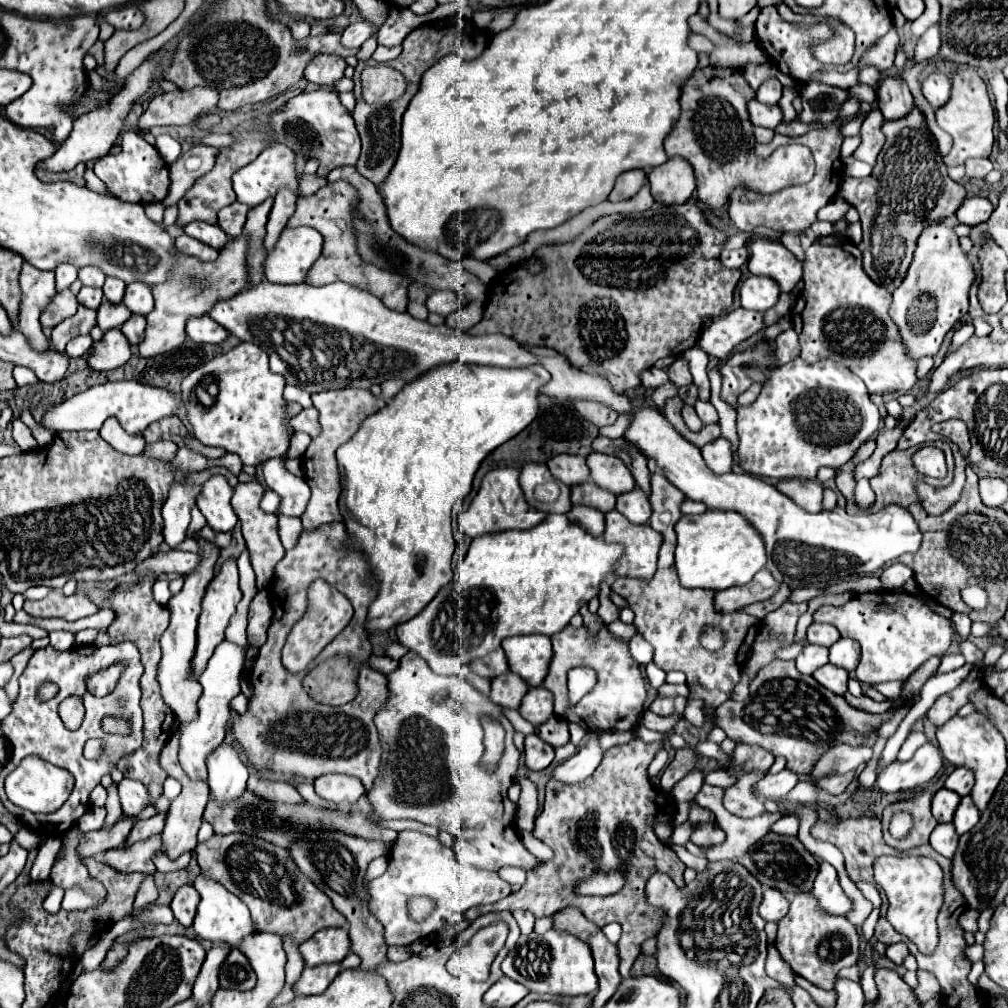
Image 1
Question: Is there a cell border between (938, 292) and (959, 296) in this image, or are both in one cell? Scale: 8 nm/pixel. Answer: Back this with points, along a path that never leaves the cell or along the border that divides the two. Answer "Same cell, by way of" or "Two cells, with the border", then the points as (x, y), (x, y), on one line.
Same cell, by way of (949, 294)

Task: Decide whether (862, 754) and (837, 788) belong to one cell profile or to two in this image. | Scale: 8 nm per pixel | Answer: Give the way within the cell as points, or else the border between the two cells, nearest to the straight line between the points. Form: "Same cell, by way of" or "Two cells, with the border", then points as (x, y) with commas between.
Two cells, with the border (815, 781), (818, 780), (820, 777), (826, 776), (832, 772), (845, 773), (856, 769)

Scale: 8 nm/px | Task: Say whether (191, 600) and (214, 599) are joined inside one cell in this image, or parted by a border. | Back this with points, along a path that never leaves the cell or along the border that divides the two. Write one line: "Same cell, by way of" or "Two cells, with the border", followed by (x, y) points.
Two cells, with the border (196, 680), (191, 678), (190, 673), (191, 660), (196, 648), (198, 619), (201, 615), (203, 596), (214, 576)

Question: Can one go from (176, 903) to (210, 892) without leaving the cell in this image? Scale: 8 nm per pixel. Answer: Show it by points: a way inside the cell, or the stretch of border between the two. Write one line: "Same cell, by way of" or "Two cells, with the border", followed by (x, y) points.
Two cells, with the border (192, 884), (196, 888), (196, 891), (200, 894), (200, 902), (197, 908), (197, 913), (192, 927)

